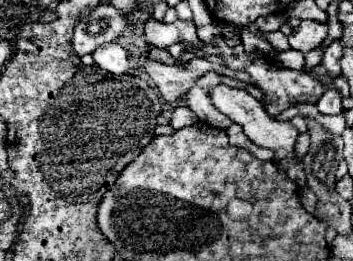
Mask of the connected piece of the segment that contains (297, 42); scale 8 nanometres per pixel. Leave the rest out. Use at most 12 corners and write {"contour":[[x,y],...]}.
{"contour":[[301,21],[289,47],[305,55],[327,37],[327,25]]}

